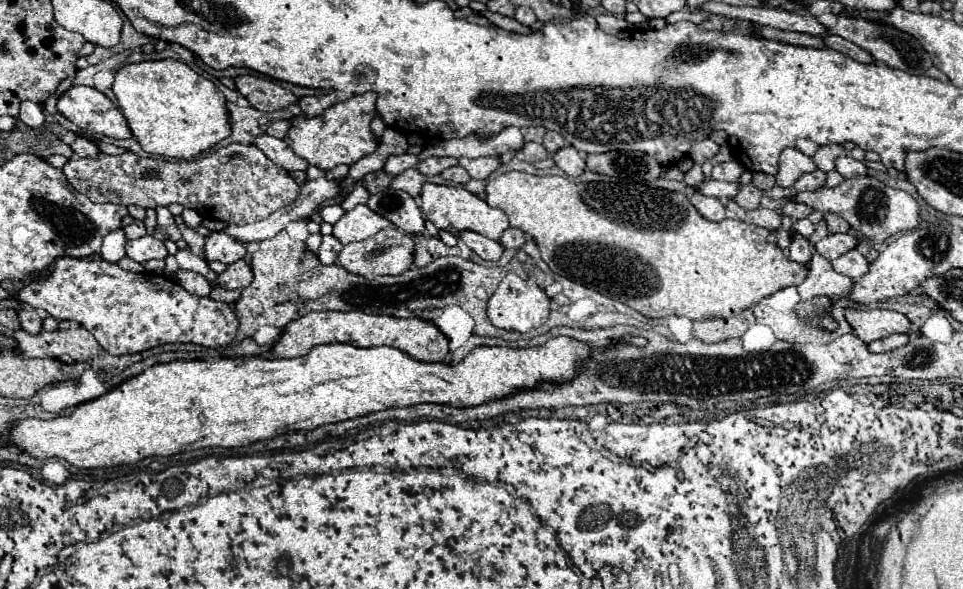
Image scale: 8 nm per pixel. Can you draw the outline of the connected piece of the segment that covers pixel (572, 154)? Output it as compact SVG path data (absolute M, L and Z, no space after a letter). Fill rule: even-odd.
M566 145L562 149L558 149L554 155L552 155L554 163L564 171L564 173L570 173L570 177L576 177L580 175L584 169L586 169L586 161L584 161L584 155L574 149L572 145Z

